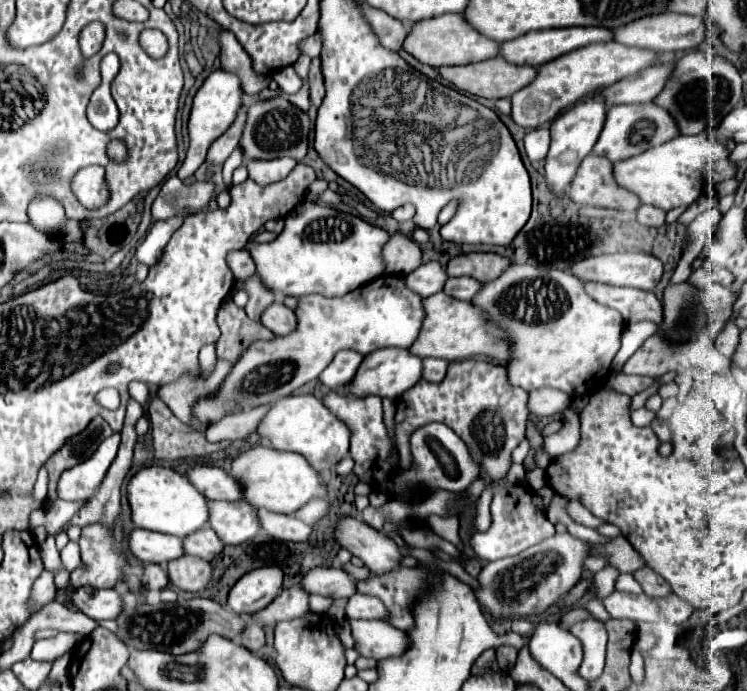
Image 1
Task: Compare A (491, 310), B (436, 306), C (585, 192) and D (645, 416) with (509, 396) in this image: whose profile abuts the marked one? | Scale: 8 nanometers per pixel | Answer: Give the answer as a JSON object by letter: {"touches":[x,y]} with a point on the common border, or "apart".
{"A":{"touches":[513,385]},"B":{"touches":[477,357]},"C":"apart","D":"apart"}

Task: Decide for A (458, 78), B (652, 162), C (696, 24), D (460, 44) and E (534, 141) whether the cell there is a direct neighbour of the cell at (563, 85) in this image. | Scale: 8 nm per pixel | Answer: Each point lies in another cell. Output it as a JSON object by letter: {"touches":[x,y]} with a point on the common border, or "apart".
{"A":{"touches":[526,84]},"B":"apart","C":{"touches":[627,45]},"D":"apart","E":{"touches":[538,127]}}

